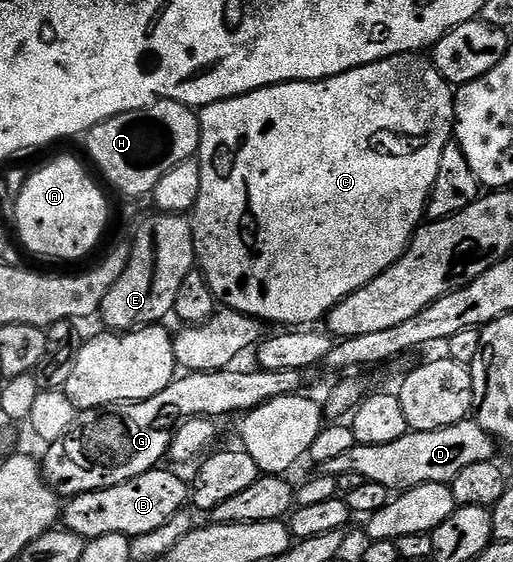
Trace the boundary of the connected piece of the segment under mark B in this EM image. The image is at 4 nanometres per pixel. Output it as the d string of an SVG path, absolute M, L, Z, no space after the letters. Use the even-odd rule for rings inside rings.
M157 467L121 485L71 498L62 509L63 528L85 539L115 533L133 538L155 531L162 523L170 523L174 515L185 512L190 501L190 485L185 478L183 481L178 474L164 468Z

